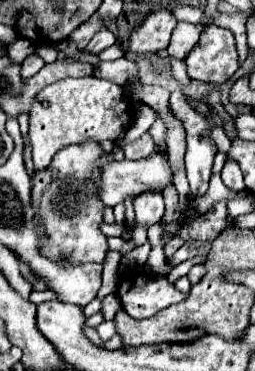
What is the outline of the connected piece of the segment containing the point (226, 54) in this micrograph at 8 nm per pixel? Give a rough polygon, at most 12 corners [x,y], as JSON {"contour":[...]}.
{"contour":[[206,26],[186,58],[192,80],[224,84],[238,70],[234,34]]}

